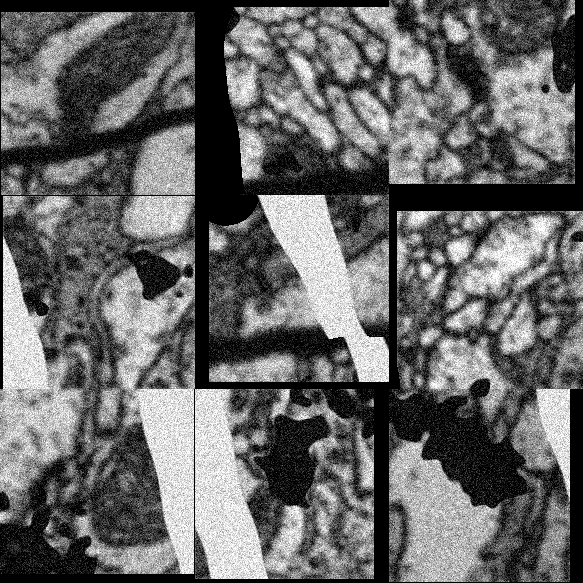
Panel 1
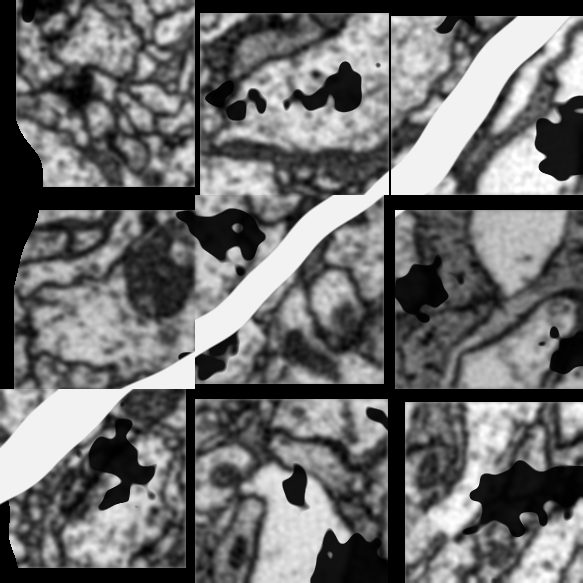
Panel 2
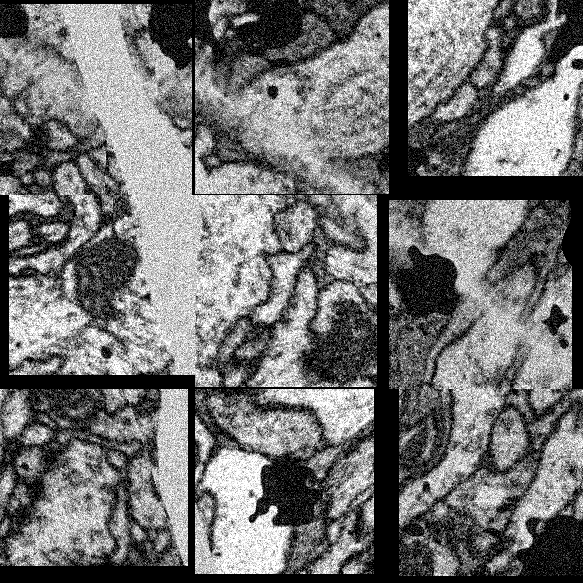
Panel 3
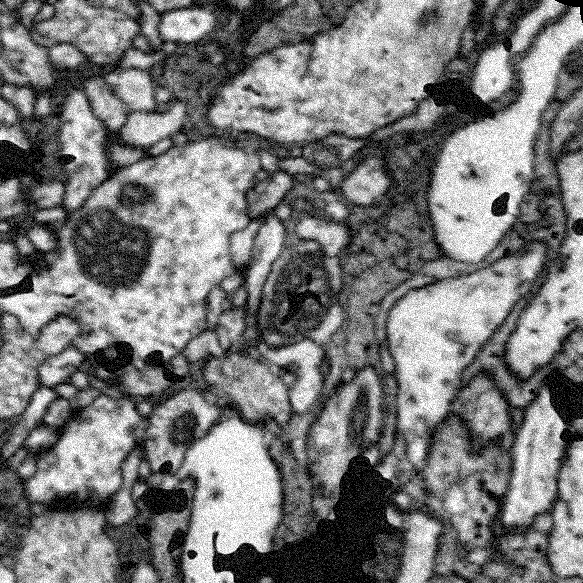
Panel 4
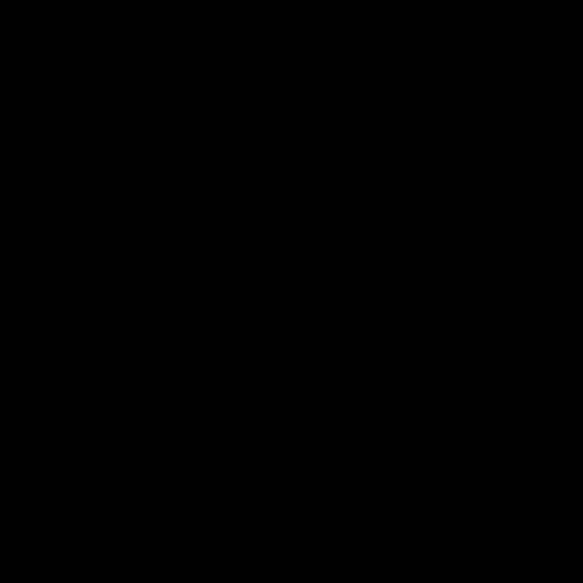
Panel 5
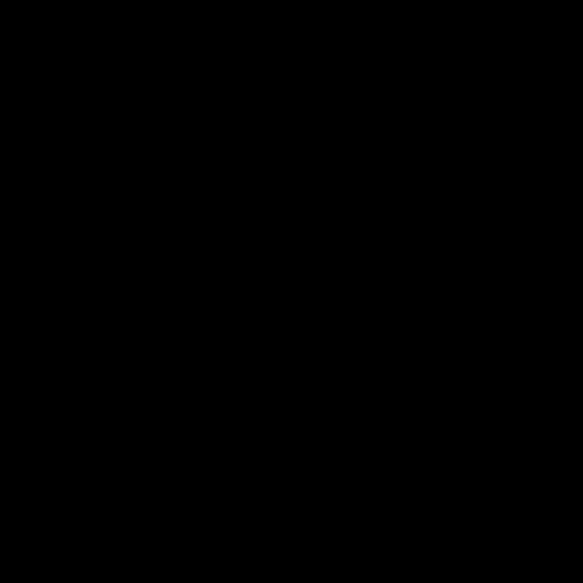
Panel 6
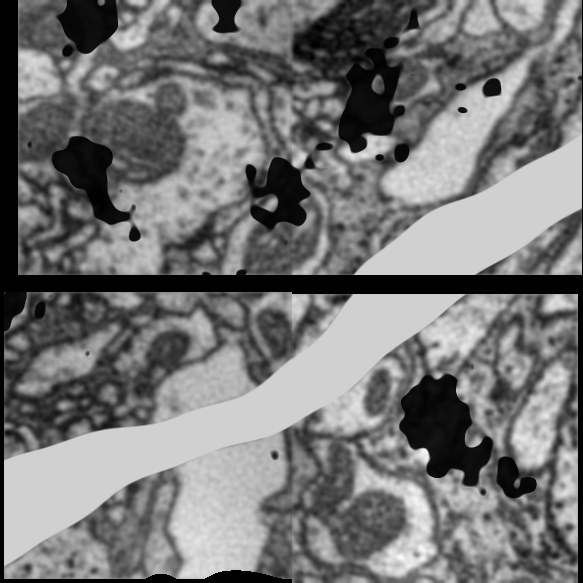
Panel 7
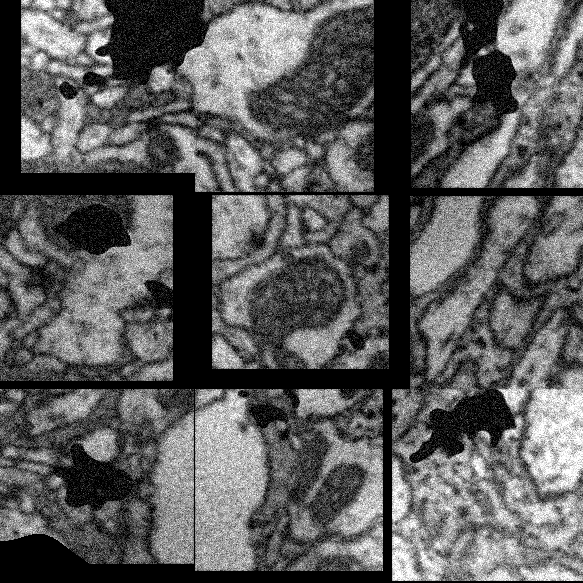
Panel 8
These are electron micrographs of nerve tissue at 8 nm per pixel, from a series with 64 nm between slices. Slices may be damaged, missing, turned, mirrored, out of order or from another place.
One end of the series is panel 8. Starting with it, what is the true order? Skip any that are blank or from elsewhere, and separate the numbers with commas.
8, 7, 1, 4, 3, 2

